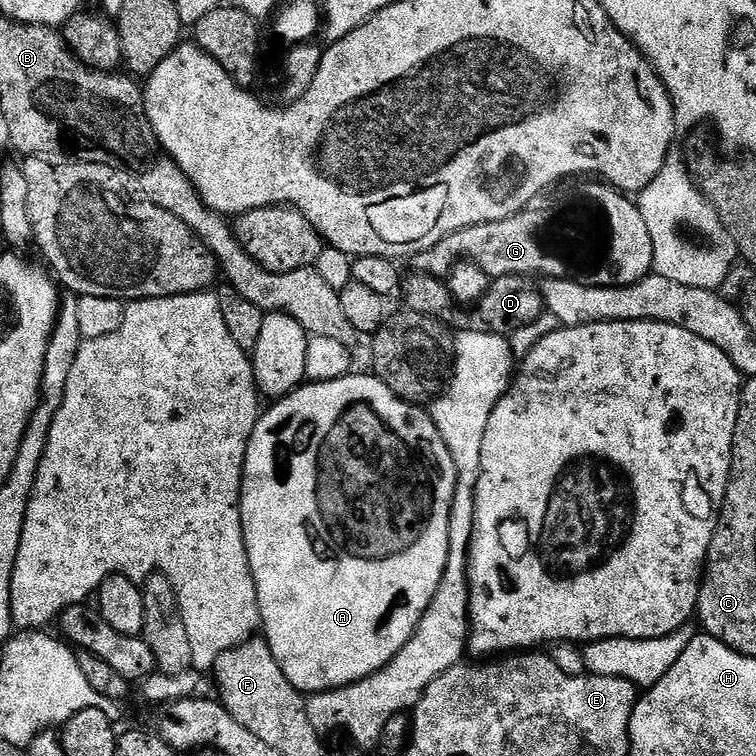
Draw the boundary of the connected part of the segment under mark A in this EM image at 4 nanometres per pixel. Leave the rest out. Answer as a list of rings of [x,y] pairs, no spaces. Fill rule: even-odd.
[[[349,374],[338,378],[334,382],[318,382],[317,384],[308,382],[288,396],[275,401],[271,405],[272,409],[269,412],[267,409],[261,415],[260,421],[256,423],[256,429],[250,438],[248,449],[246,450],[244,481],[240,487],[240,517],[242,518],[242,530],[244,531],[250,570],[256,583],[256,601],[260,607],[262,636],[263,639],[267,640],[270,650],[278,662],[278,666],[282,666],[282,674],[286,674],[286,678],[301,694],[331,692],[333,688],[341,688],[347,684],[364,680],[370,674],[382,670],[396,657],[398,650],[402,650],[402,646],[406,646],[406,642],[410,642],[418,622],[422,622],[422,618],[434,598],[434,590],[438,590],[438,586],[442,582],[442,570],[446,570],[448,543],[450,542],[450,506],[454,502],[454,486],[456,485],[454,458],[450,458],[450,450],[446,450],[446,442],[442,442],[442,434],[438,434],[438,426],[434,426],[431,415],[423,407],[407,404],[402,398],[398,398],[394,394],[394,390],[390,390],[390,386],[386,386],[386,382],[382,382],[375,374],[367,374],[368,376],[356,375]]]

